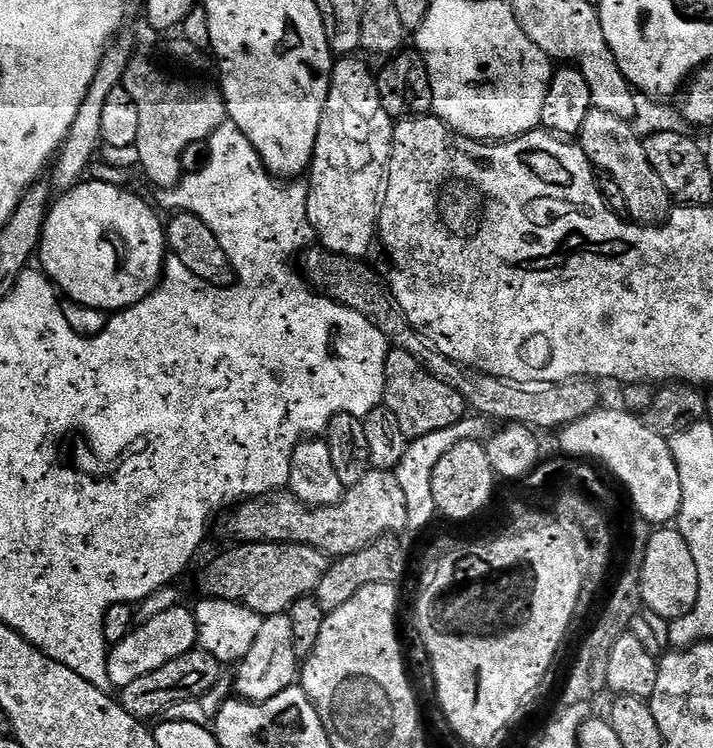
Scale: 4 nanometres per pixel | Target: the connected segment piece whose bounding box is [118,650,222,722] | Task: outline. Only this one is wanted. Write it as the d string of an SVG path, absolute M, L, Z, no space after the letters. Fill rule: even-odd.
M193 650L166 662L166 666L135 679L130 682L130 686L119 689L118 699L130 715L138 717L142 722L148 722L151 721L151 716L156 716L175 704L184 704L187 700L196 700L199 696L206 695L219 682L220 671L220 661L215 660L209 652Z

